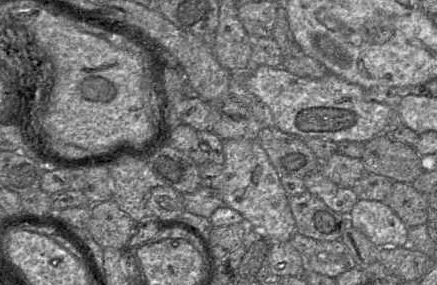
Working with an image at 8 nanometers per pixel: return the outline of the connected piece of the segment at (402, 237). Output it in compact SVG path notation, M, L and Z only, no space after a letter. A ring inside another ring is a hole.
M359 199L348 220L378 248L409 243L409 228L384 201Z

